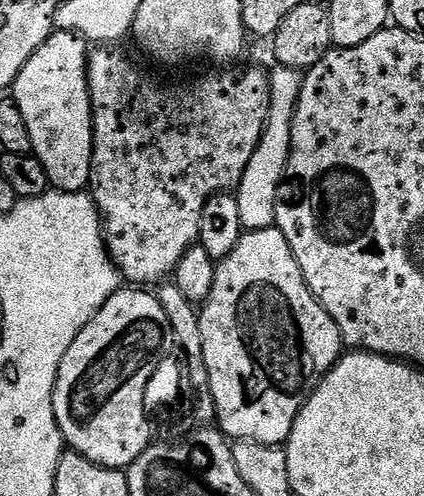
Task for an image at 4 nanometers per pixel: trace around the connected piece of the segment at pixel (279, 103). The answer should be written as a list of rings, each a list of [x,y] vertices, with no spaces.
[[[279,65],[273,66],[273,68],[270,71],[268,120],[264,126],[258,149],[254,149],[254,157],[250,157],[250,165],[246,165],[246,173],[242,173],[242,181],[234,188],[234,194],[238,201],[238,214],[242,216],[245,232],[266,229],[275,224],[276,198],[280,183],[284,179],[284,171],[288,167],[288,158],[292,148],[294,113],[298,109],[300,94],[303,91],[304,75],[301,72]]]

